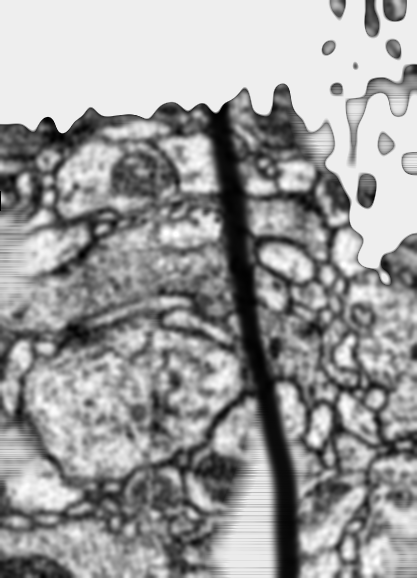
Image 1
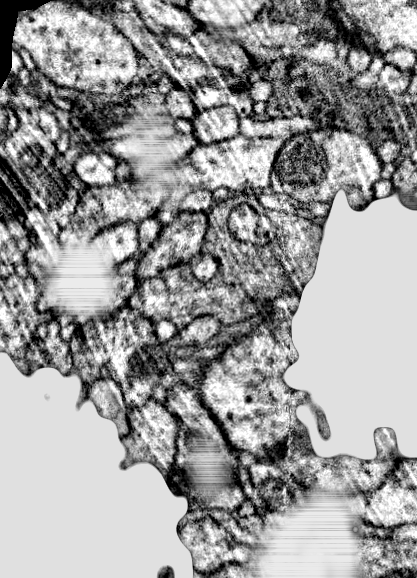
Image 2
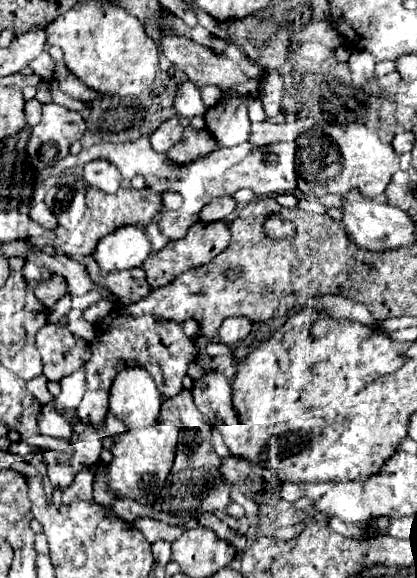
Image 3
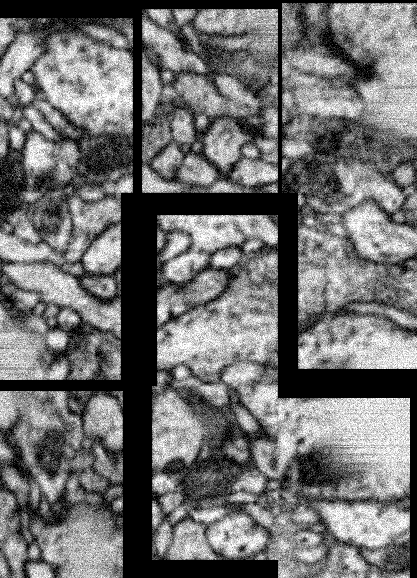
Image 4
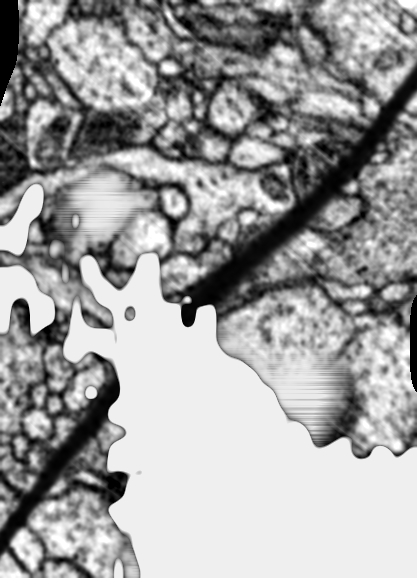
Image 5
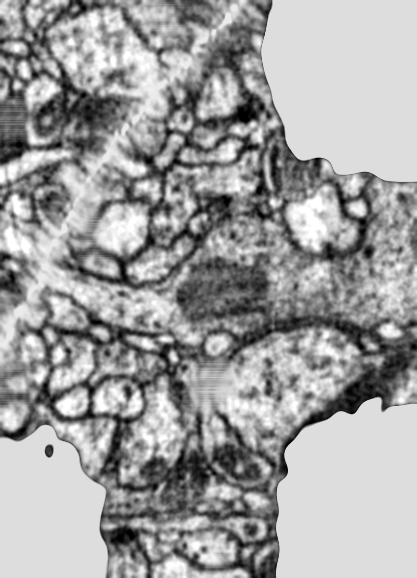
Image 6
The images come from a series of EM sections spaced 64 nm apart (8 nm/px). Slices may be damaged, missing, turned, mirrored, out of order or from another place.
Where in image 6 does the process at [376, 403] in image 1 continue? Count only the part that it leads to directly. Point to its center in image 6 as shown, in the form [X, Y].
[18, 387]

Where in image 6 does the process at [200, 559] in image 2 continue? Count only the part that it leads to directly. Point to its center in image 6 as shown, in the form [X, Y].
[209, 548]

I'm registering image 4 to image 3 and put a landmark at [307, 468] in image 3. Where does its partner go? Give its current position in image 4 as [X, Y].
[334, 492]

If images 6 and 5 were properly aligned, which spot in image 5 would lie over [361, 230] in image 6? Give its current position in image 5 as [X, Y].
[351, 208]

